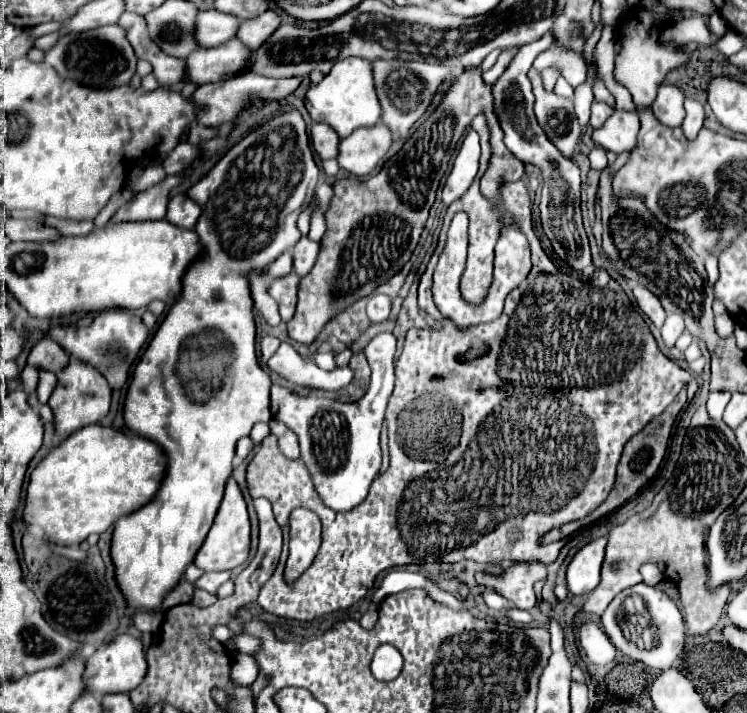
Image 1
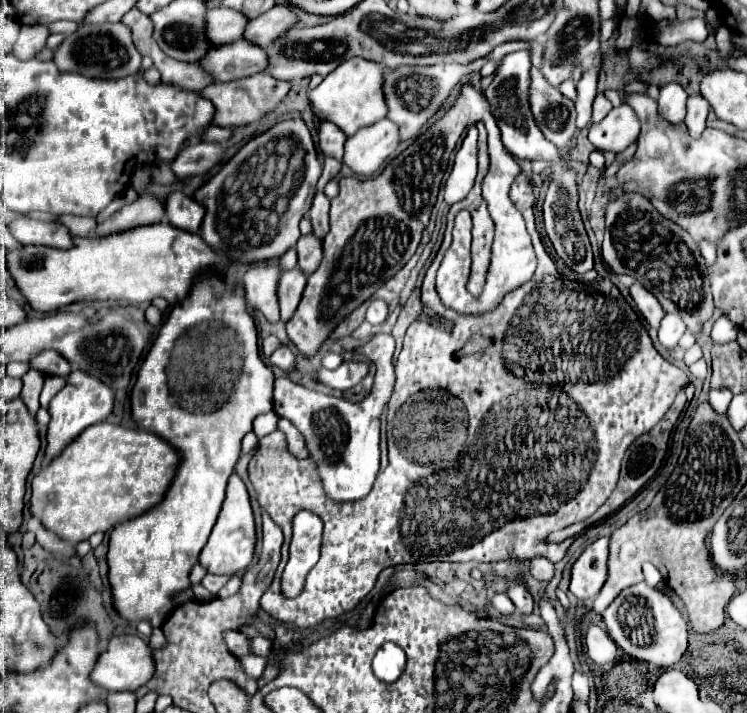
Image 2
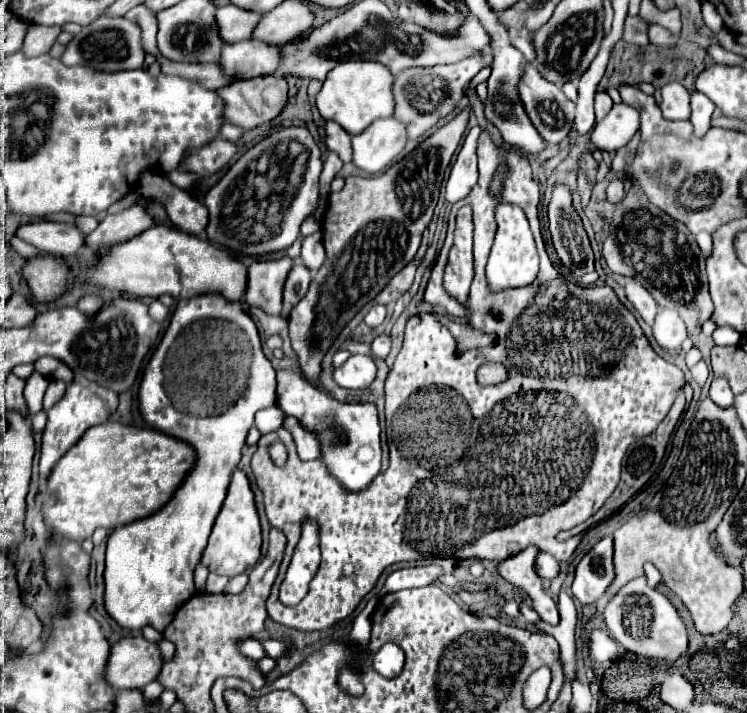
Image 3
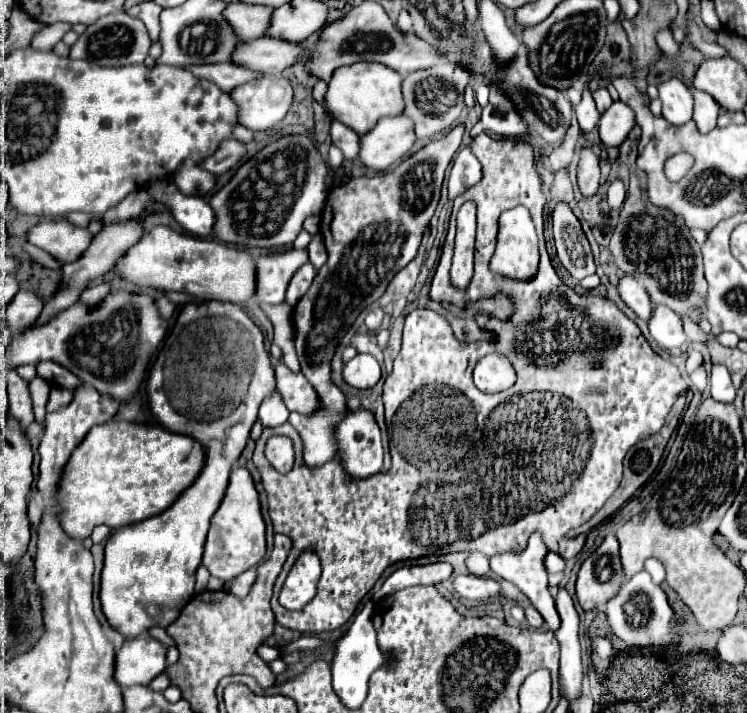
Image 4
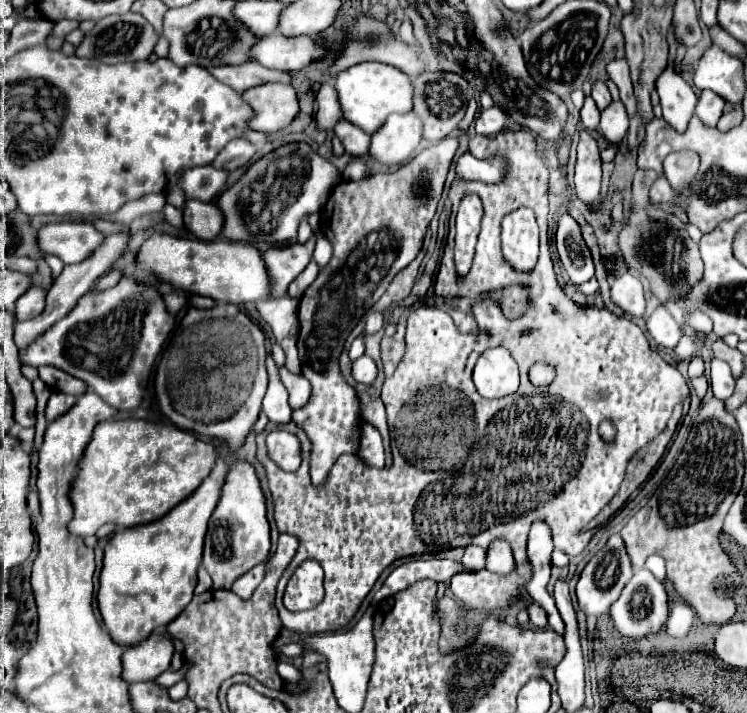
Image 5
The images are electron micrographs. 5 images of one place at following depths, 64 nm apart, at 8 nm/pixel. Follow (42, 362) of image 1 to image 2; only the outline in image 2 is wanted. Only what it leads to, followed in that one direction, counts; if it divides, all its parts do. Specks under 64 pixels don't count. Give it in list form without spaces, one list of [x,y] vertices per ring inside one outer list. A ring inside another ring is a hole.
[[[44,350],[40,352],[36,358],[32,358],[30,366],[46,376],[68,376],[70,374],[70,364],[64,362],[64,358],[60,358],[54,350]]]

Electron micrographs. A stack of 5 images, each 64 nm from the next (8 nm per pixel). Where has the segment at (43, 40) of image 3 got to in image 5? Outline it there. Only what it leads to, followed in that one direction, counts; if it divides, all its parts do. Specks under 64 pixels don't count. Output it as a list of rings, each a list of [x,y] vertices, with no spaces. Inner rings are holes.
[[[60,20],[60,22],[56,22],[52,34],[54,34],[54,36],[66,36],[68,32],[76,30],[78,26],[80,26],[80,22],[76,22],[76,20]]]

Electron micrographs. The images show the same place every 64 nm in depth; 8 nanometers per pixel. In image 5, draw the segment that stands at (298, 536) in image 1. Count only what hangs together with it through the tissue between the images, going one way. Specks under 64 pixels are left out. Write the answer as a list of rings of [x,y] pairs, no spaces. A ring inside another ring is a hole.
[[[304,562],[294,572],[284,592],[284,606],[290,612],[316,608],[324,598],[324,572],[318,562]]]

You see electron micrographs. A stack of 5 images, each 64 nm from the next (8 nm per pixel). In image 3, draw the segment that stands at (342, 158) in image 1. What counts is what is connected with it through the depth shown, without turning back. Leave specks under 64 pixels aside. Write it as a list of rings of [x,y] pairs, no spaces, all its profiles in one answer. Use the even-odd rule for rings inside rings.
[[[380,118],[368,126],[368,130],[352,138],[352,162],[368,174],[386,172],[400,156],[406,142],[408,132],[404,122],[398,118]]]

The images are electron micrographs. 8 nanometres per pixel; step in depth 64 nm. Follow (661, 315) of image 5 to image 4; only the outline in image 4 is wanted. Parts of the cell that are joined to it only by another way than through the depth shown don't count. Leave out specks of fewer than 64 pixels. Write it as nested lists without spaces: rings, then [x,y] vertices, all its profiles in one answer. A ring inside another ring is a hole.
[[[656,306],[650,322],[650,336],[658,342],[660,348],[680,348],[686,342],[686,334],[682,330],[682,320],[668,306]]]

